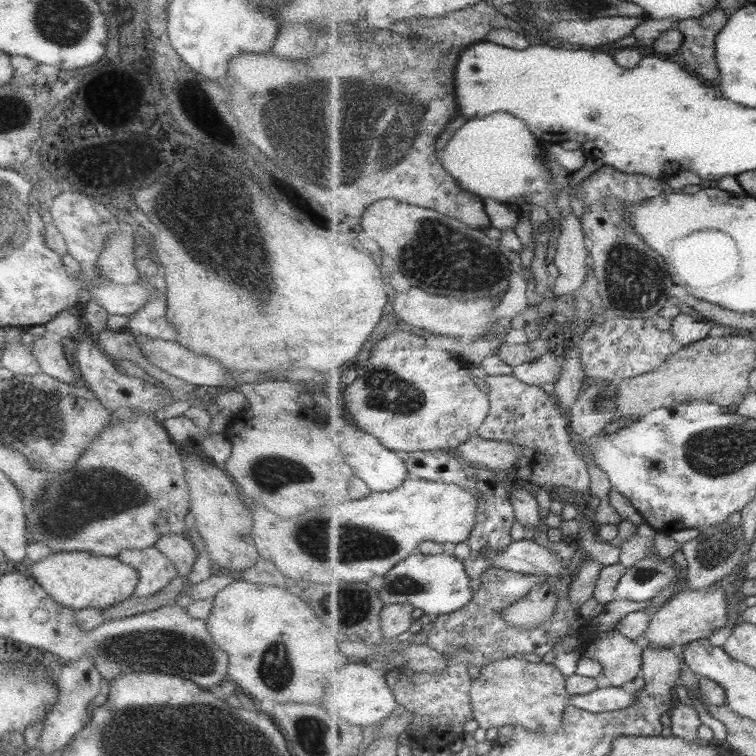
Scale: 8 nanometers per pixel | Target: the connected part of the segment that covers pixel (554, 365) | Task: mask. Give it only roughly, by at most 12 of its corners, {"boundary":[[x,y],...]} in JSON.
{"boundary":[[550,352],[514,367],[521,382],[539,387],[556,384],[563,358]]}

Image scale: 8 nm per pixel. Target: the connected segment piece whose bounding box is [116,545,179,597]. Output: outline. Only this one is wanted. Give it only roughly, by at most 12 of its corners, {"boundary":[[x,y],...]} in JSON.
{"boundary":[[154,545],[116,558],[137,571],[133,597],[149,596],[179,575]]}

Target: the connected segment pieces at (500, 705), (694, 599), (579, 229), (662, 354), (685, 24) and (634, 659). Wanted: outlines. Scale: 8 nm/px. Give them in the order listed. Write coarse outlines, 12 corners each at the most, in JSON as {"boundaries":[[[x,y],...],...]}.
{"boundaries":[[[504,658],[472,684],[481,728],[557,734],[572,702],[553,663]],[[723,587],[683,588],[656,611],[643,635],[671,648],[729,624]],[[571,209],[561,220],[553,259],[557,300],[587,280],[591,255],[582,221]],[[652,317],[591,323],[578,348],[588,378],[657,370],[673,331]],[[709,12],[676,23],[693,74],[721,78],[716,40],[729,19]],[[617,629],[599,632],[584,656],[604,683],[625,686],[643,672],[644,648]]]}

